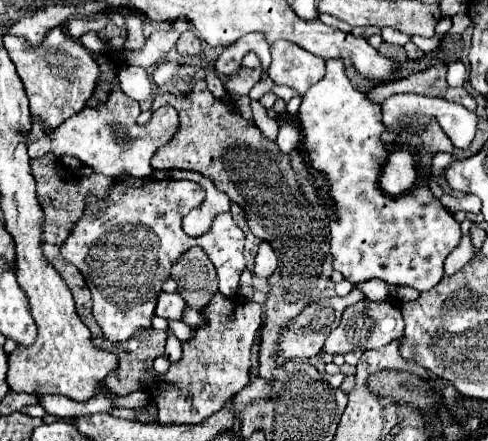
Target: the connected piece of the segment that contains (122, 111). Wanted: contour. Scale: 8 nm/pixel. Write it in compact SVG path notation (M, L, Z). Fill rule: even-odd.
M117 78L113 80L111 86L113 88L109 92L109 98L103 104L99 104L97 108L85 106L81 112L77 112L75 116L65 120L55 130L47 130L41 120L35 120L31 116L31 130L29 130L29 136L25 136L25 140L29 144L29 156L39 158L47 152L53 152L57 158L61 158L67 154L67 156L79 158L83 164L91 166L97 174L103 174L103 176L113 178L113 176L117 176L117 172L129 172L129 176L149 178L153 174L151 158L161 146L165 146L177 134L179 114L173 106L163 106L153 113L153 117L147 124L137 124L137 118L141 114L139 102L135 102L121 90ZM111 122L123 124L125 132L131 136L131 142L127 148L119 148L113 142L115 130L109 126Z

